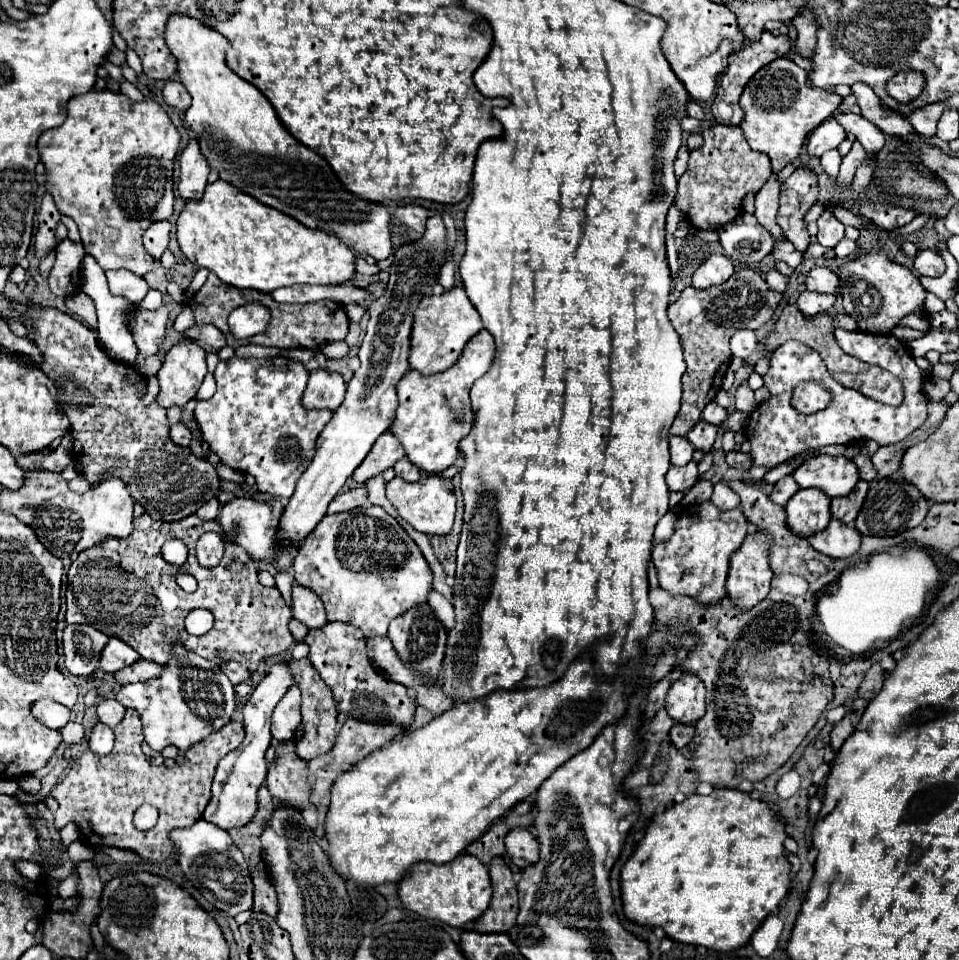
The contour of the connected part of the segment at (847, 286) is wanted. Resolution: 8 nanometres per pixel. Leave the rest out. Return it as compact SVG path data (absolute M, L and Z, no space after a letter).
M881 252L861 254L855 260L841 264L837 276L845 314L849 314L859 324L859 330L869 334L889 334L897 320L905 318L917 308L923 308L927 294L911 270L893 260L887 260L887 256Z

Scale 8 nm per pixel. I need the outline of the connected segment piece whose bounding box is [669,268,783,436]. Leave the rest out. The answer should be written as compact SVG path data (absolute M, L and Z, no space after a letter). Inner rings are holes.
M743 268L743 278L731 276L725 284L701 292L689 286L683 290L679 300L669 306L669 320L677 330L677 334L681 336L685 362L687 362L687 372L683 374L681 410L671 426L671 434L687 436L687 432L699 422L705 404L709 404L709 400L715 398L715 386L717 392L721 390L721 380L731 362L729 336L733 336L735 328L747 328L747 326L761 328L765 322L773 318L781 300L783 294L771 290L761 280L759 272L751 268ZM749 278L757 278L757 280L749 280Z

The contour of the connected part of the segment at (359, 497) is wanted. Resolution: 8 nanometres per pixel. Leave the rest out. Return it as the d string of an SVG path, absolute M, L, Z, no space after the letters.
M357 486L355 490L349 490L349 492L343 492L343 494L337 494L333 498L333 502L329 504L329 510L327 514L337 514L337 512L347 512L351 508L357 508L357 506L363 506L367 500L367 488L365 486Z

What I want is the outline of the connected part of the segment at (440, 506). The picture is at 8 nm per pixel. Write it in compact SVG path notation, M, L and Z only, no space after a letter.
M433 476L423 478L419 482L405 482L403 478L393 478L387 484L387 498L397 510L397 514L411 524L417 532L431 534L431 536L445 536L449 534L455 518L455 494L453 494L451 480Z

